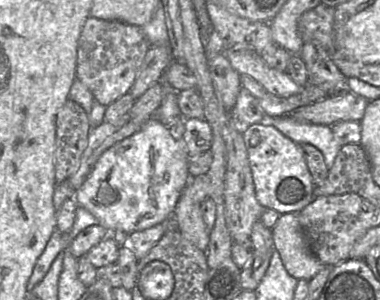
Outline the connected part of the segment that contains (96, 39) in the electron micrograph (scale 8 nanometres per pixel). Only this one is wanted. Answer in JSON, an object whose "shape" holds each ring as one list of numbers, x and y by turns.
{"shape":[[90,16,79,38,76,76,107,107,130,91,150,47,141,27]]}

